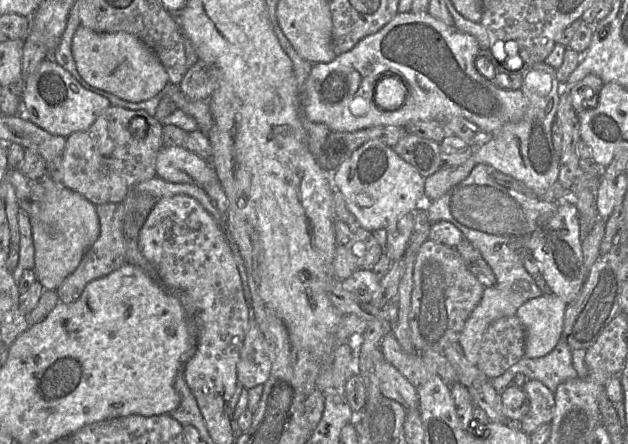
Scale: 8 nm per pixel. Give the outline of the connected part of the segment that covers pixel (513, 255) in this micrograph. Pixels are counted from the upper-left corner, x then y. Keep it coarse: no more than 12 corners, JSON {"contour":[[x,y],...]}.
{"contour":[[478,164],[427,201],[496,277],[458,340],[478,362],[488,326],[543,294],[521,250],[559,202],[497,183]]}

